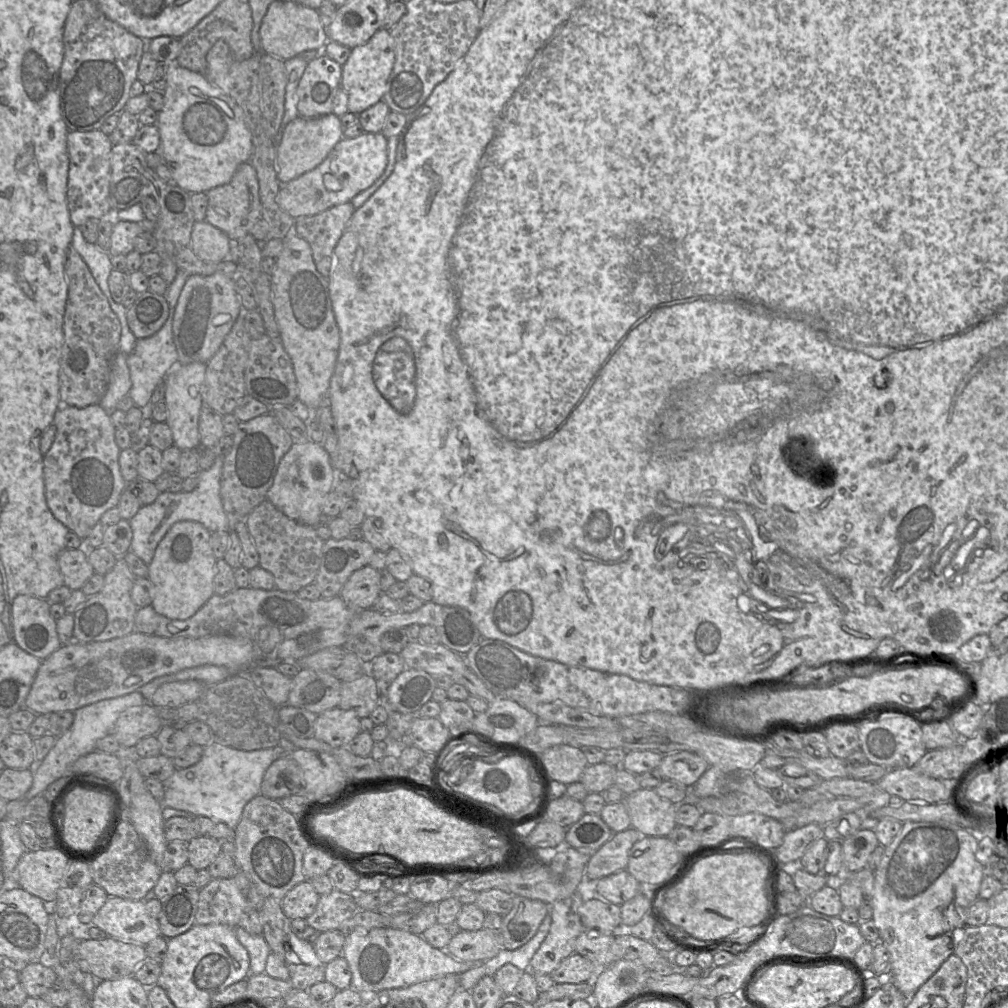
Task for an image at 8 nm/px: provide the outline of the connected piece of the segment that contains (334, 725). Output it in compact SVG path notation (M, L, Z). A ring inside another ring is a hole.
M335 707L318 714L313 737L333 747L347 747L361 731L361 718Z

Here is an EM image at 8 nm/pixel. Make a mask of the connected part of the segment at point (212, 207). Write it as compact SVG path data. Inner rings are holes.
M249 162L237 167L229 183L212 188L206 194L208 206L205 221L222 230L230 240L248 235L255 223L262 218L257 173Z

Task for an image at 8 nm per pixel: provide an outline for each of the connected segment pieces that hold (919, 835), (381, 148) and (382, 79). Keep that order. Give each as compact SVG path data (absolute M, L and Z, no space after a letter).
M904 822L893 841L885 847L881 862L874 871L872 919L879 931L880 942L891 957L891 971L887 978L908 999L954 954L959 934L966 927L966 910L979 898L985 866L975 857L978 842L978 835L952 823Z
M382 133L343 137L325 160L311 171L280 185L279 207L297 219L319 214L333 206L350 202L382 175L388 162L388 139Z
M379 29L366 43L352 48L348 60L342 65L341 77L341 88L348 96L349 112L360 114L383 101L394 62L394 40L387 29Z

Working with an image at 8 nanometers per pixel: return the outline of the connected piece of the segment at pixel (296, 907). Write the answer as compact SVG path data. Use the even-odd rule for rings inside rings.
M304 880L293 887L283 898L281 907L290 920L306 919L316 909L320 895L316 892L310 880Z

